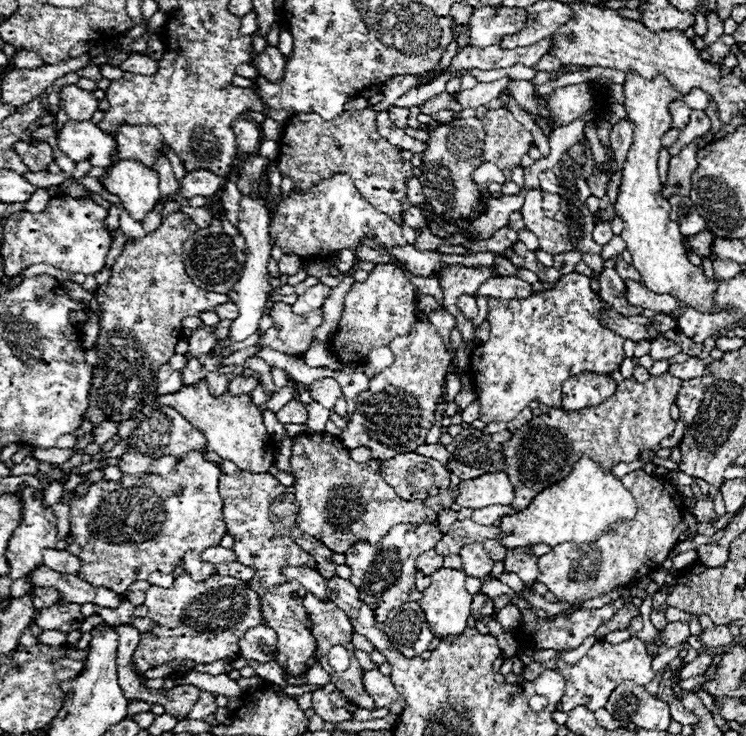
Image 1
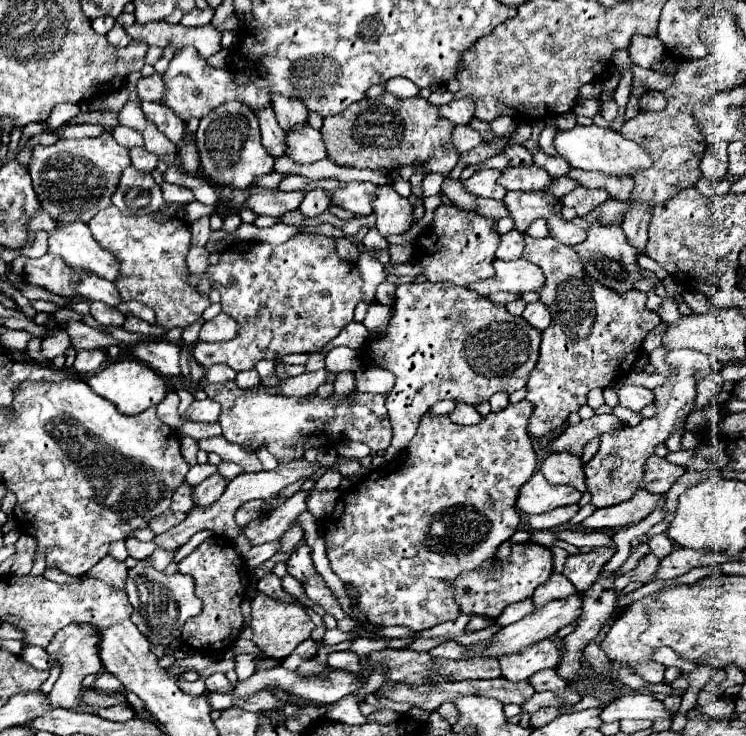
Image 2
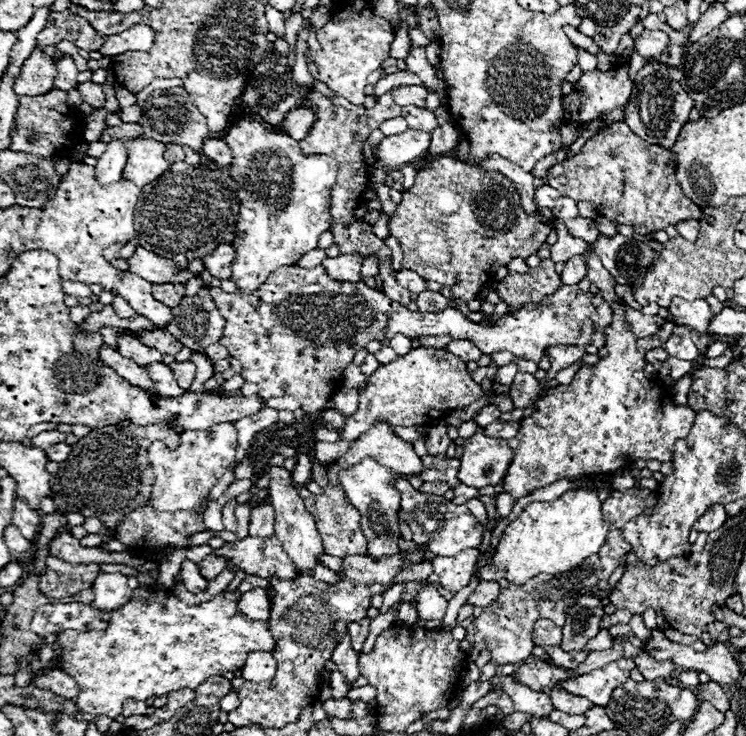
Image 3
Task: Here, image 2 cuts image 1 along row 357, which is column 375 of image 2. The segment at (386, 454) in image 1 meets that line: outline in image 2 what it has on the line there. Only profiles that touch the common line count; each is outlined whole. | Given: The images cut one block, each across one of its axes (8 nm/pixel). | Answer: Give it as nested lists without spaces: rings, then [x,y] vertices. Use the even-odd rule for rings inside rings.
[[[234,382],[206,384],[204,392],[222,406],[218,424],[222,426],[222,436],[228,442],[240,444],[248,450],[256,450],[258,446],[266,444],[278,462],[292,460],[292,456],[302,456],[310,446],[332,446],[340,442],[340,434],[342,438],[368,444],[374,452],[390,446],[392,428],[384,406],[384,394],[354,392],[354,402],[346,400],[344,404],[336,406],[332,396],[326,400],[320,400],[316,394],[306,398],[288,398],[278,396],[270,388],[266,390],[264,386],[240,390]]]

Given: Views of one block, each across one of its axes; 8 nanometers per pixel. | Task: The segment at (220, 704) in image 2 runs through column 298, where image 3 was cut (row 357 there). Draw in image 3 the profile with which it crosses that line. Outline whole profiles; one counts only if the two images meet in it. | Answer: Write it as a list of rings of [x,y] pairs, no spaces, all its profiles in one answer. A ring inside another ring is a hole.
[[[674,326],[670,338],[662,344],[662,348],[668,352],[668,356],[674,356],[678,360],[696,360],[700,356],[698,348],[692,342],[690,330],[686,326]]]

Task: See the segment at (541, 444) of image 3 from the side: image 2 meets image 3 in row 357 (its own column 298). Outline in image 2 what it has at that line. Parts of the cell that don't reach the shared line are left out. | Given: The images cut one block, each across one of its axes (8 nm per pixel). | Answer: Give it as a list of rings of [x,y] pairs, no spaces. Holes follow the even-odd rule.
[[[258,592],[258,596],[252,600],[252,622],[250,628],[254,632],[252,642],[262,650],[264,656],[268,658],[286,658],[300,642],[308,640],[308,636],[314,630],[314,622],[308,618],[306,610],[294,604],[282,604],[276,602],[274,598]]]

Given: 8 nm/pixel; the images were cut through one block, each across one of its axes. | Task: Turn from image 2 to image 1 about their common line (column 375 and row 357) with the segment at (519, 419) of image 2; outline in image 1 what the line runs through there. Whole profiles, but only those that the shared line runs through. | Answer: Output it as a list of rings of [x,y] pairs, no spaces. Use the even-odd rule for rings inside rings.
[[[578,272],[566,274],[558,280],[552,290],[532,294],[524,300],[504,300],[488,298],[488,342],[476,346],[470,354],[470,370],[476,384],[476,396],[480,400],[480,420],[482,422],[510,422],[516,414],[526,408],[532,400],[544,402],[550,408],[562,404],[562,382],[580,372],[612,374],[624,356],[624,338],[600,324],[600,310],[608,306],[590,288],[590,278]]]

